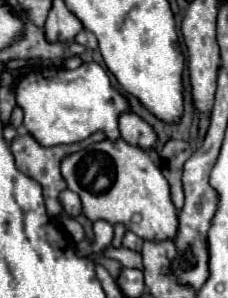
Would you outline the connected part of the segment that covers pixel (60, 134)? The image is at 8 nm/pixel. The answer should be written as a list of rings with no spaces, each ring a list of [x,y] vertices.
[[[82,63],[78,69],[40,67],[28,71],[16,83],[16,105],[24,111],[26,131],[44,147],[60,143],[78,143],[96,131],[118,139],[116,117],[128,111],[128,101],[110,85],[108,71],[98,63]]]

